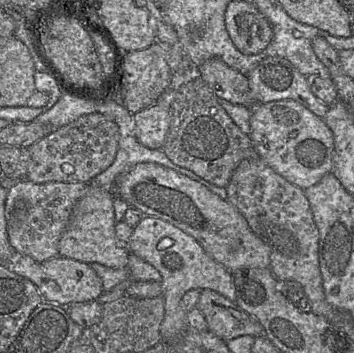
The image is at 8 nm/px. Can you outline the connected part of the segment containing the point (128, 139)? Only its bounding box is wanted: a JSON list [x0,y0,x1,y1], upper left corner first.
[90,109,226,200]

